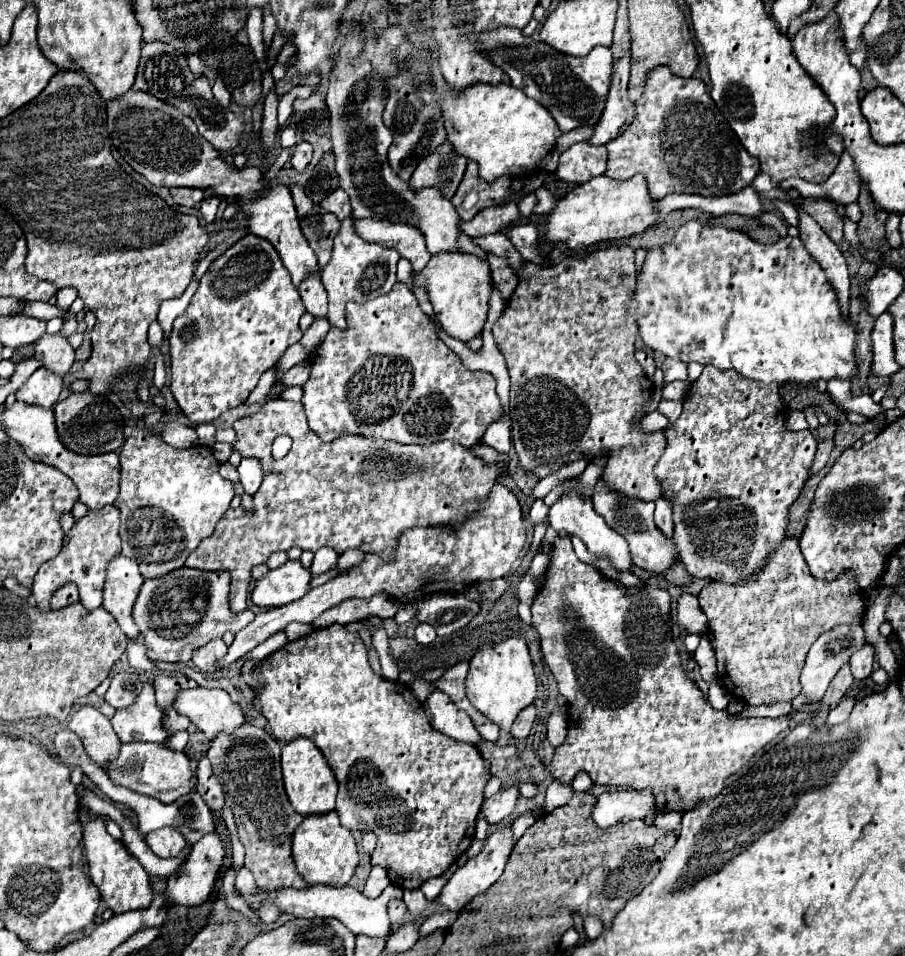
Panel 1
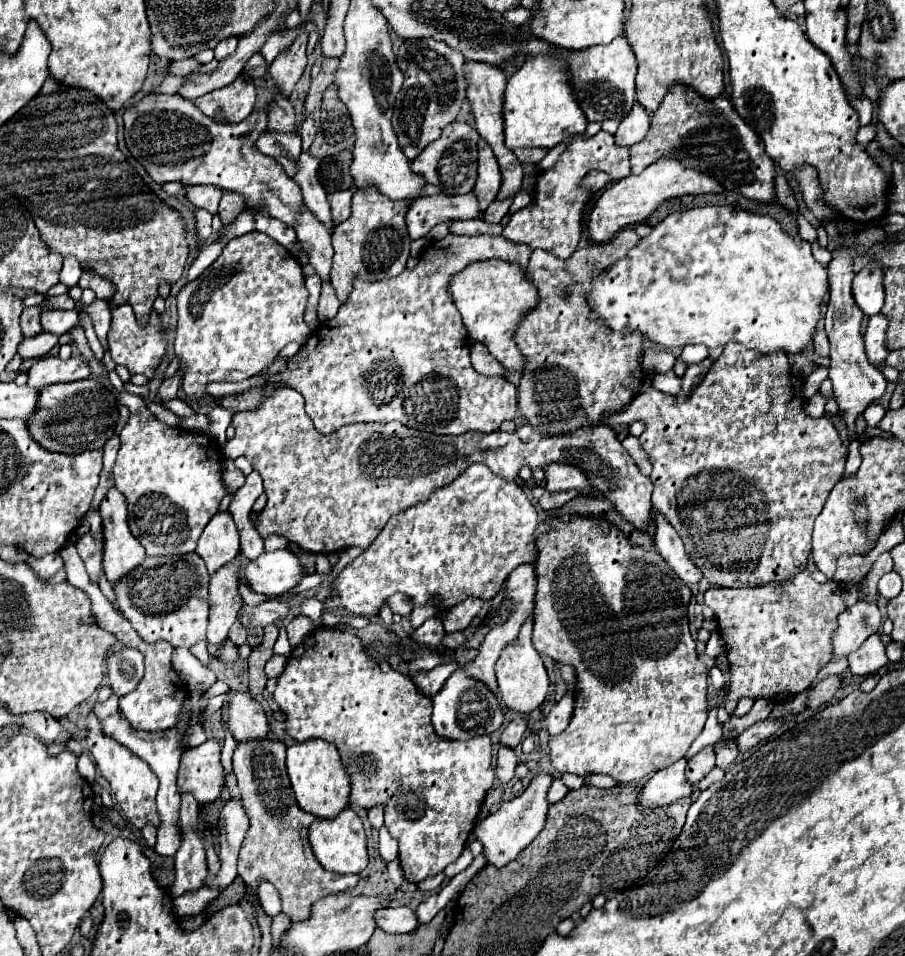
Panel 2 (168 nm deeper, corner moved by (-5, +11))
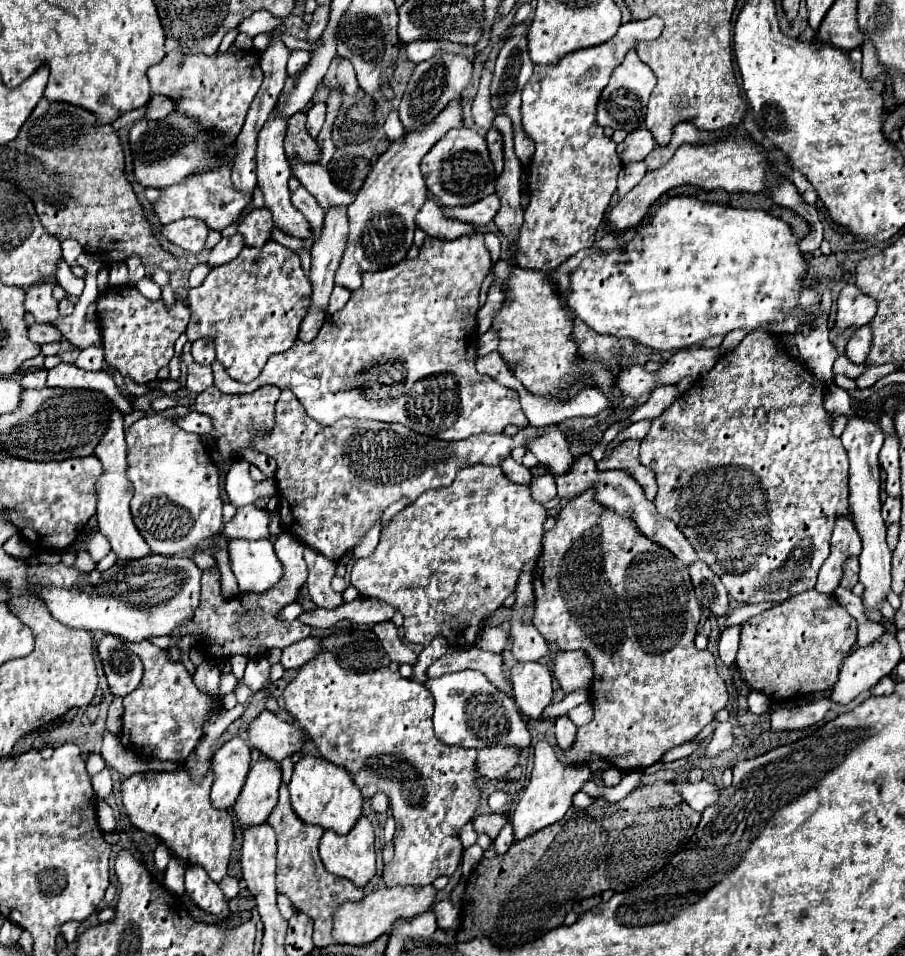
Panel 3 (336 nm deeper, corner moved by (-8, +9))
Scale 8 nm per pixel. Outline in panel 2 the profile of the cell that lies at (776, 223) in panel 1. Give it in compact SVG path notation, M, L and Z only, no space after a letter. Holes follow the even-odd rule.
M798 213L796 215L796 219L798 219L798 229L800 229L800 237L802 239L806 239L808 243L816 243L818 241L818 233L816 233L816 229Z

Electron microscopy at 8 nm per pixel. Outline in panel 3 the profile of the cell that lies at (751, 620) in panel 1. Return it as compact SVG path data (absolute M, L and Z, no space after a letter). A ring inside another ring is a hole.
M809 589L741 623L737 667L751 691L763 691L773 701L785 701L833 687L855 639L857 621L837 599Z

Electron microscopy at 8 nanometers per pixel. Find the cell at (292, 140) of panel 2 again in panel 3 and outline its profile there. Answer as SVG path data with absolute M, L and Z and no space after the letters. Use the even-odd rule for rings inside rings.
M291 157L289 169L291 169L291 175L301 181L301 185L317 199L317 203L323 209L329 209L333 205L349 205L353 201L351 193L335 187L327 169L321 167L319 163L309 163L309 161L303 161L301 157Z

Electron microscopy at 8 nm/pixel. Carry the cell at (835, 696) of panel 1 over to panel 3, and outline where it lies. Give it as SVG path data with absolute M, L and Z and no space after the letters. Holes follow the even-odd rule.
M819 699L809 703L803 709L775 709L769 713L771 729L773 731L793 731L793 729L805 729L815 725L825 717L825 713L831 707L831 699Z

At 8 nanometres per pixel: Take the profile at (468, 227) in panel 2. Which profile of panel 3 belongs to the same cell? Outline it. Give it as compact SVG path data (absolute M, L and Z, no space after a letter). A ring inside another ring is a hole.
M427 199L421 211L417 213L417 227L421 227L429 237L439 237L439 239L457 239L461 235L473 235L477 231L475 225L471 223L445 219L437 207L437 201L433 199Z

